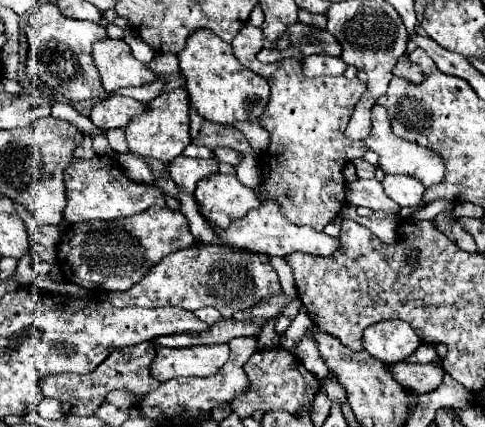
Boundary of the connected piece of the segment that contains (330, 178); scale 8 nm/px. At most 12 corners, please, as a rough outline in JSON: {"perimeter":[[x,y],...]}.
{"perimeter":[[260,27],[232,39],[270,85],[258,199],[322,231],[346,205],[344,137],[360,79],[264,65]]}

